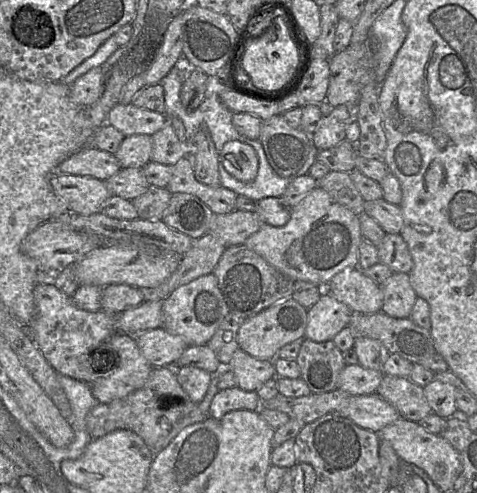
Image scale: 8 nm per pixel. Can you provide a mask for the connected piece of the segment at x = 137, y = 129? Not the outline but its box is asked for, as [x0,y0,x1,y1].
[106,102,167,137]

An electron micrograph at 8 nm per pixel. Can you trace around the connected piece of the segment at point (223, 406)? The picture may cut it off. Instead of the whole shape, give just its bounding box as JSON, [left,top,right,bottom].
[209,386,261,419]

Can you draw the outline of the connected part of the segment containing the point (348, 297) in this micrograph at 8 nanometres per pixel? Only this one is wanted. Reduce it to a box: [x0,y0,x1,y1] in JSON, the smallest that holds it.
[325,267,382,314]

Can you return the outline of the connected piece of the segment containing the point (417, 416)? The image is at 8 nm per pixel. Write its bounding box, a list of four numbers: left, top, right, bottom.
[376,375,432,423]

